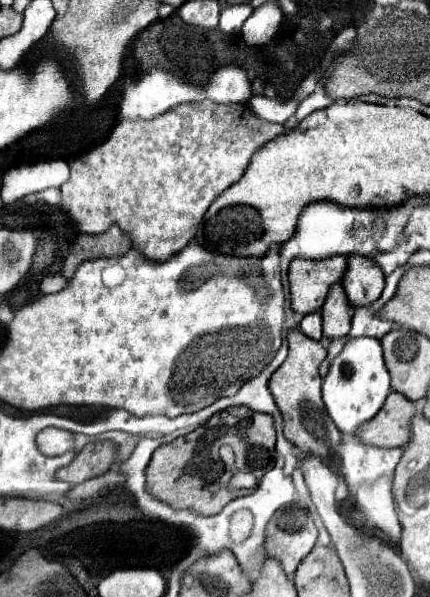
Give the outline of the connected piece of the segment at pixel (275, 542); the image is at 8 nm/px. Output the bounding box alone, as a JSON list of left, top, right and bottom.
[267,508,319,576]

